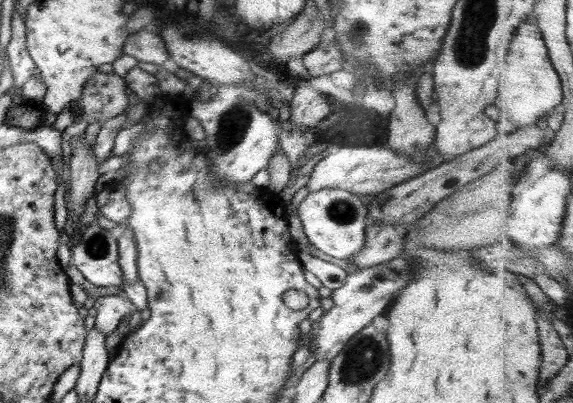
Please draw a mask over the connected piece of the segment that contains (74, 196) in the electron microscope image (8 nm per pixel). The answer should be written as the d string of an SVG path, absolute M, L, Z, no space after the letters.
M85 135L74 136L70 140L71 157L68 169L70 169L70 197L67 201L67 209L73 211L78 217L83 213L84 206L90 199L98 183L99 163L93 154L93 146L90 145Z

